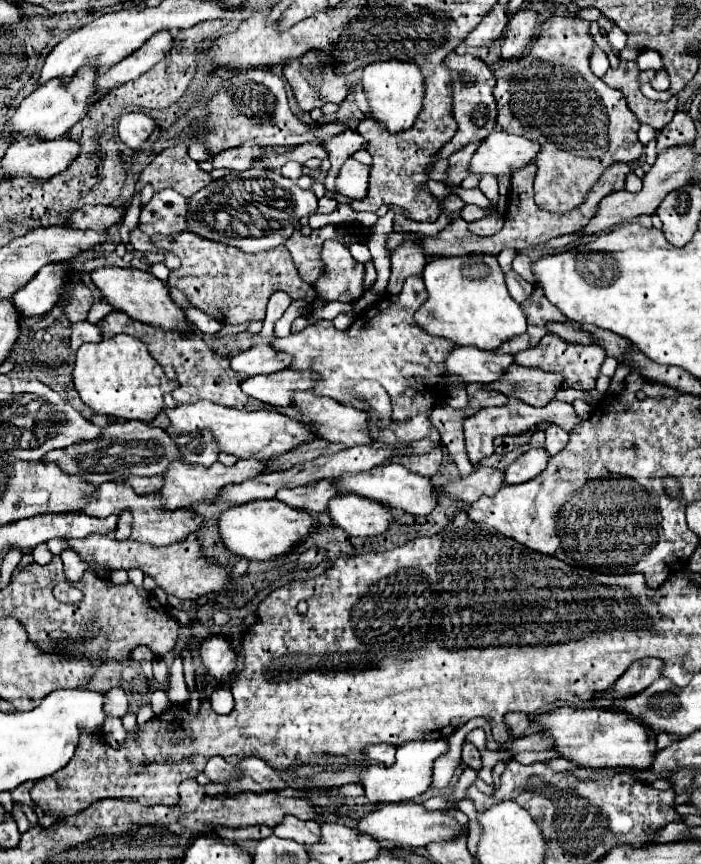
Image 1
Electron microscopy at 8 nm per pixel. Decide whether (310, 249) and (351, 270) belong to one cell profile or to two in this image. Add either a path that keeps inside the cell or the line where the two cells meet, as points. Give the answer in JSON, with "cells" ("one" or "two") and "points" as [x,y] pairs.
{"cells":"two","points":[[310,287],[318,280],[319,274],[322,270],[320,253],[321,248],[325,243],[325,240],[340,240],[342,243],[348,245]]}

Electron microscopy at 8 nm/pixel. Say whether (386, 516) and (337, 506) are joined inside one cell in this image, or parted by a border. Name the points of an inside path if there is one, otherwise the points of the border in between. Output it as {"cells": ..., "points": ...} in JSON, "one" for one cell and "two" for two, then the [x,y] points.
{"cells":"one","points":[[381,513]]}

